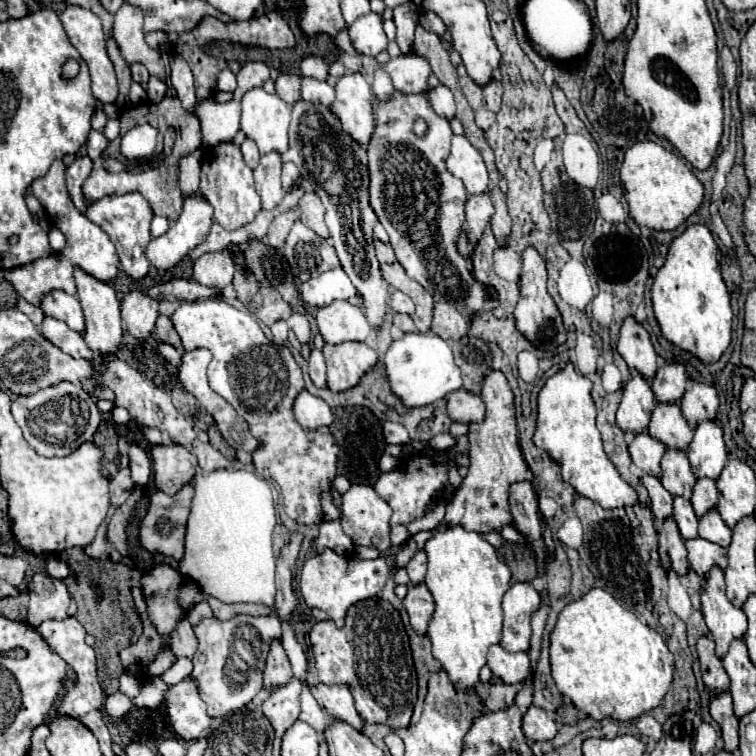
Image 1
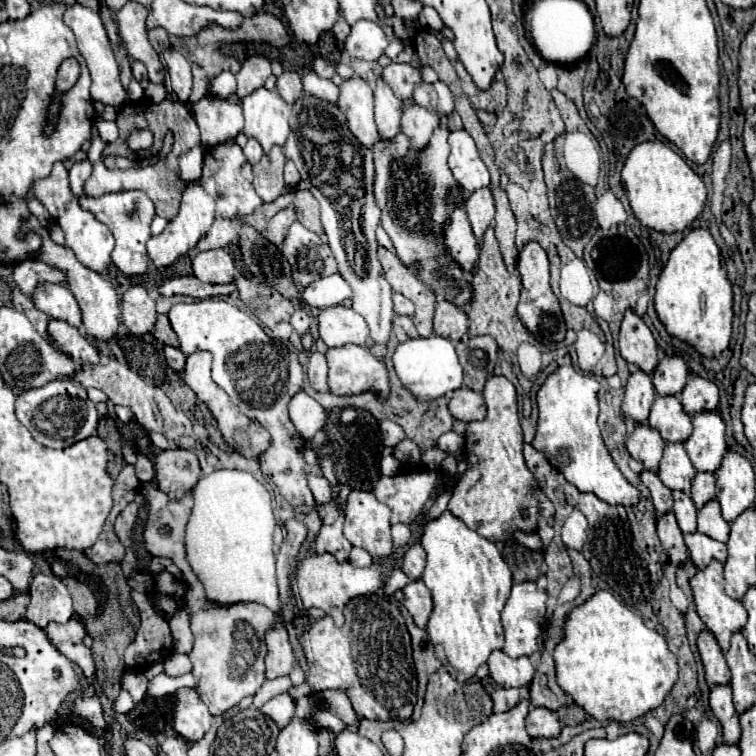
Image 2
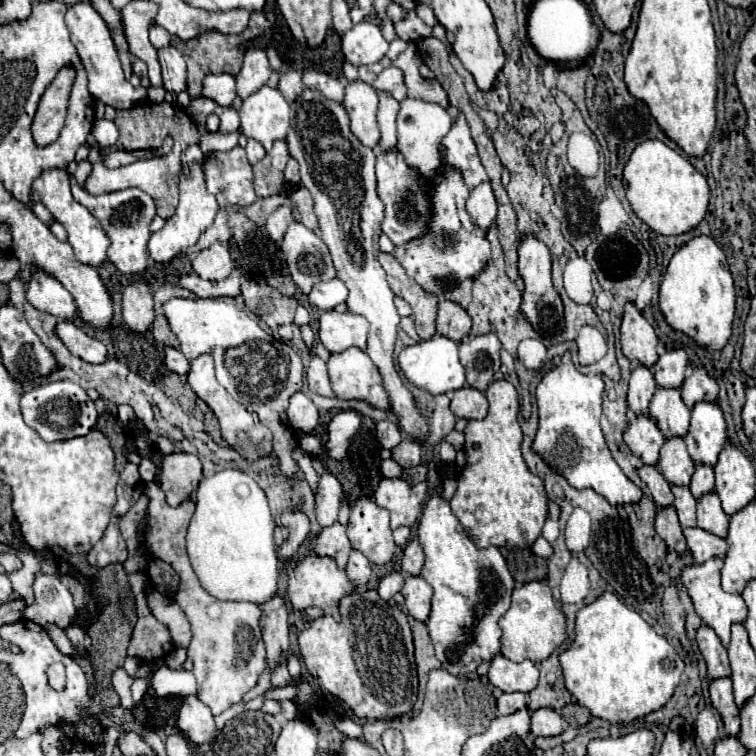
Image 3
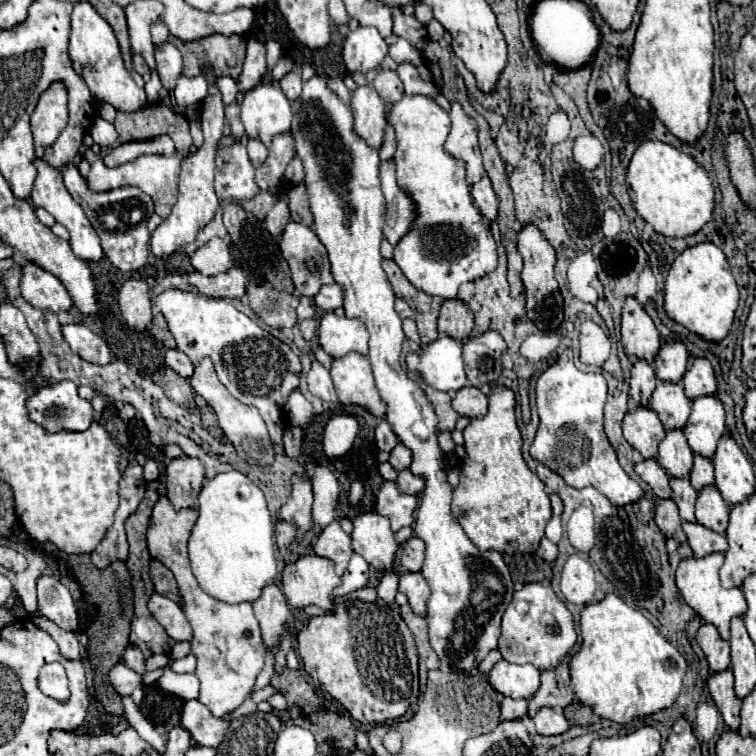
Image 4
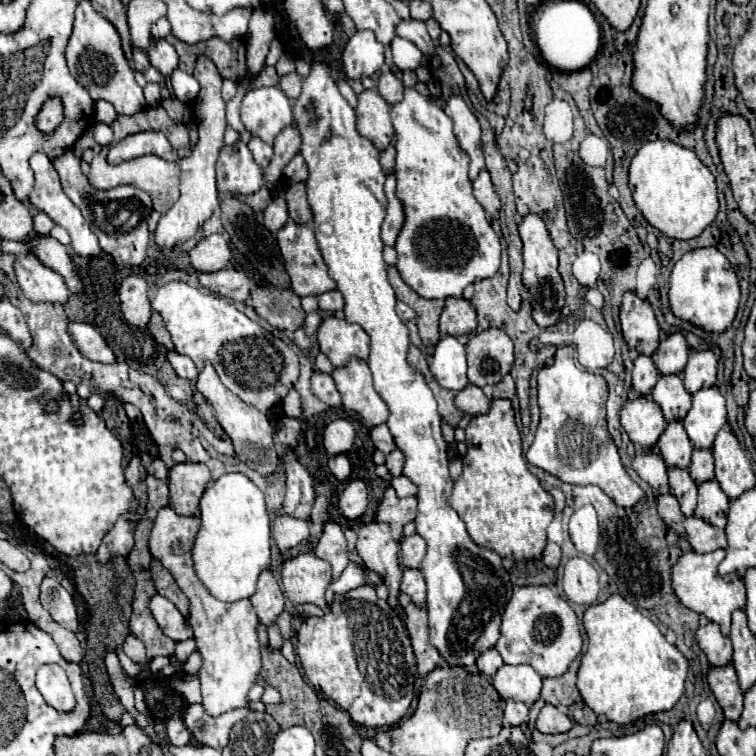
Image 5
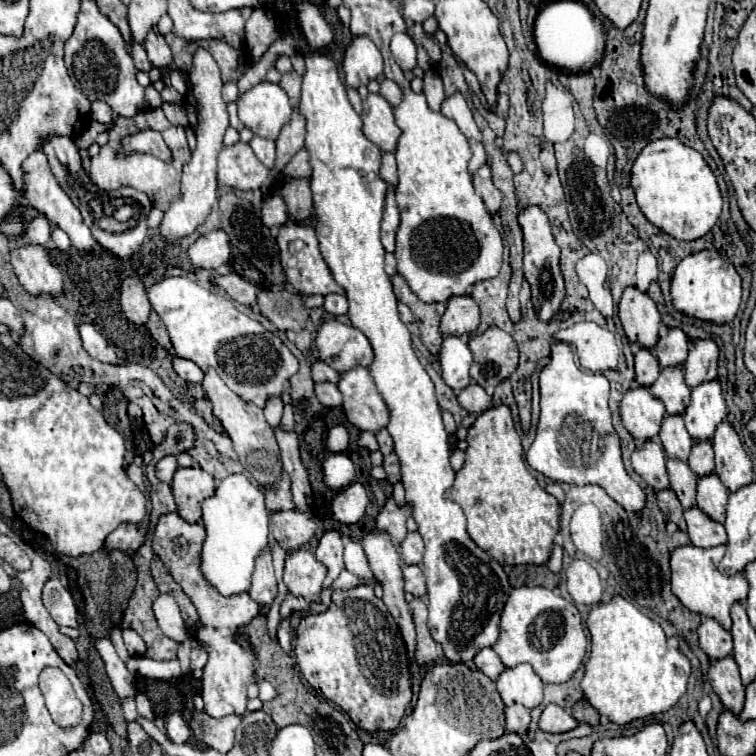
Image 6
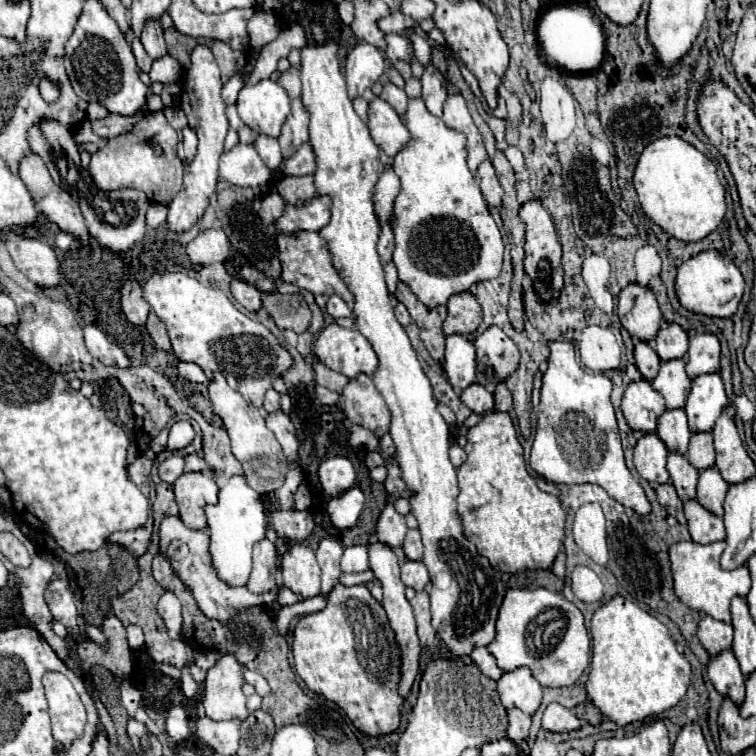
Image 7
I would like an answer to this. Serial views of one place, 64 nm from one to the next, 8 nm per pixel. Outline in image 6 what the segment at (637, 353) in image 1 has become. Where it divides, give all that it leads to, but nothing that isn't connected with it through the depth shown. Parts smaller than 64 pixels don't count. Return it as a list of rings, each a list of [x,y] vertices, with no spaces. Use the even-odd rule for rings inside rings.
[[[626,288],[618,306],[618,316],[626,338],[640,348],[654,348],[658,342],[660,314],[652,298],[636,288]]]

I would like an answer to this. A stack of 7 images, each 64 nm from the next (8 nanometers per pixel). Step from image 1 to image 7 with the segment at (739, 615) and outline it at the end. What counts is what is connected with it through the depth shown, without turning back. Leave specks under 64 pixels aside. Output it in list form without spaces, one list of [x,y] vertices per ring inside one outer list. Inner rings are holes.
[[[676,542],[670,546],[670,562],[676,596],[692,610],[698,610],[722,622],[730,622],[730,600],[734,596],[746,598],[750,590],[750,574],[746,566],[724,572],[720,568],[720,554],[724,552],[724,548],[724,542],[714,542],[708,546],[700,546],[694,542]]]

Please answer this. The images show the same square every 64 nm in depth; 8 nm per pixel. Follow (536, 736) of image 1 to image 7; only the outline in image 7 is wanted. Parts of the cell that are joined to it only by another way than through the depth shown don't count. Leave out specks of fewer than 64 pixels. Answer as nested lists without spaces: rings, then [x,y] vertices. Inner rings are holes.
[[[550,704],[544,710],[544,716],[542,716],[544,730],[570,732],[570,730],[578,730],[580,726],[582,726],[582,722],[576,718],[576,714],[570,708],[564,708],[560,704]]]

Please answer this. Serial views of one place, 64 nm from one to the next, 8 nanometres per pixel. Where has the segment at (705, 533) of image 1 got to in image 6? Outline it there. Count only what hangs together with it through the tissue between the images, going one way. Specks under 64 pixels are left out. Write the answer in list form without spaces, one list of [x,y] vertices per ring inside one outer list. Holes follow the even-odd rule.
[[[708,474],[698,480],[698,496],[696,496],[698,508],[714,522],[724,524],[726,500],[728,500],[728,490],[724,488],[724,484],[716,474]]]

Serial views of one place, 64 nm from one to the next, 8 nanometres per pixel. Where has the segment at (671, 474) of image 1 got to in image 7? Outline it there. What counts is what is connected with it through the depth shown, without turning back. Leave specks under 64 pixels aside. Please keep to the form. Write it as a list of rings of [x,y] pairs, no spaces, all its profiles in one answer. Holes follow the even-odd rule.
[[[678,408],[678,410],[666,410],[662,414],[662,418],[658,420],[656,434],[666,444],[666,448],[670,452],[678,452],[682,456],[688,454],[688,442],[690,442],[692,432],[688,430],[686,414],[684,414],[682,408]]]

